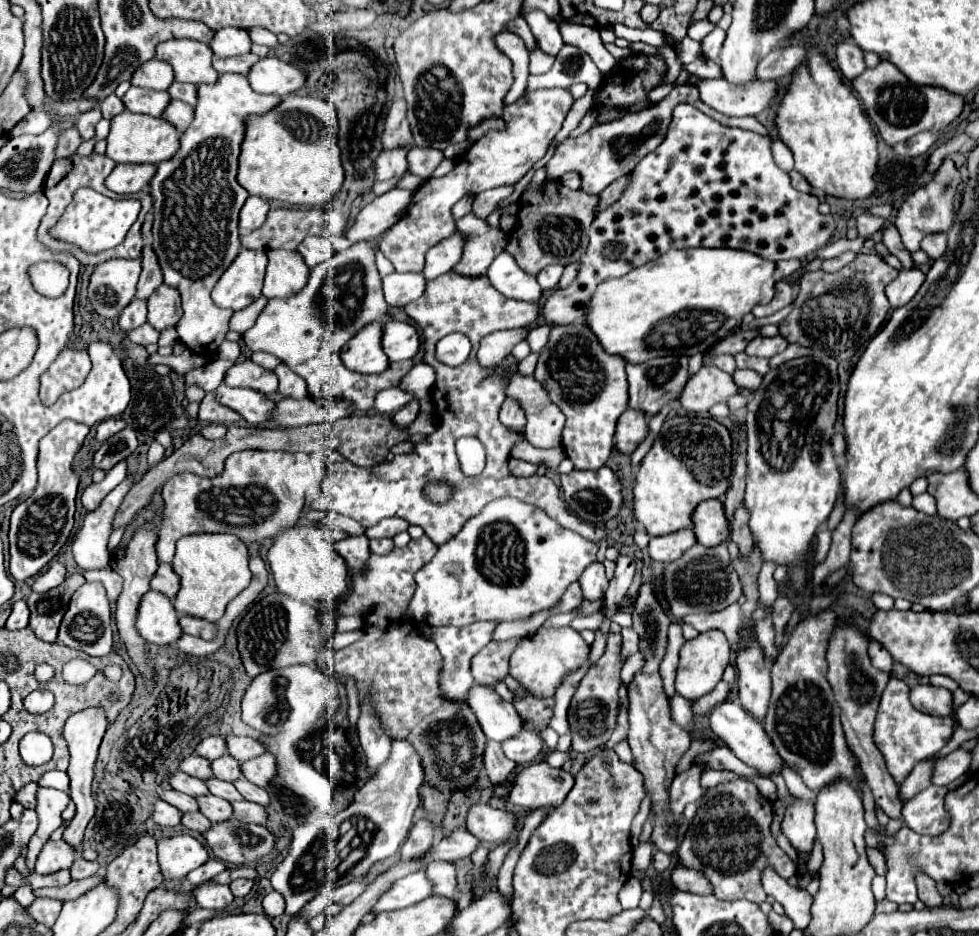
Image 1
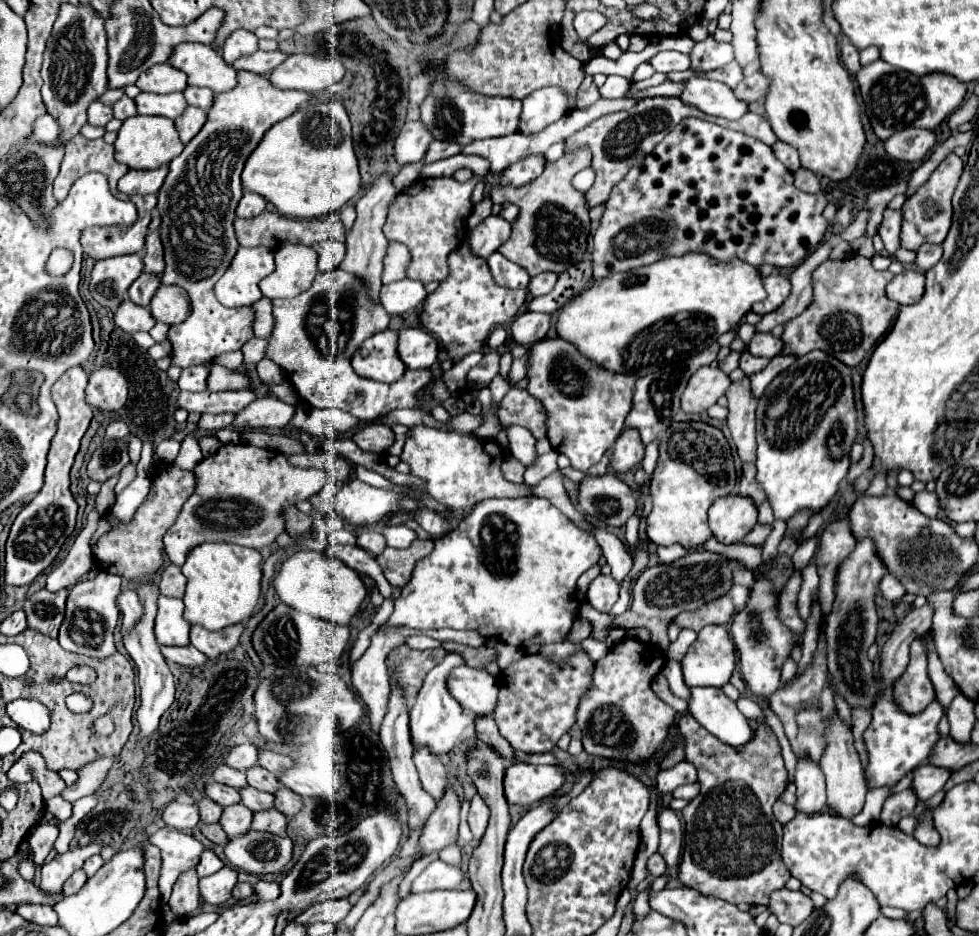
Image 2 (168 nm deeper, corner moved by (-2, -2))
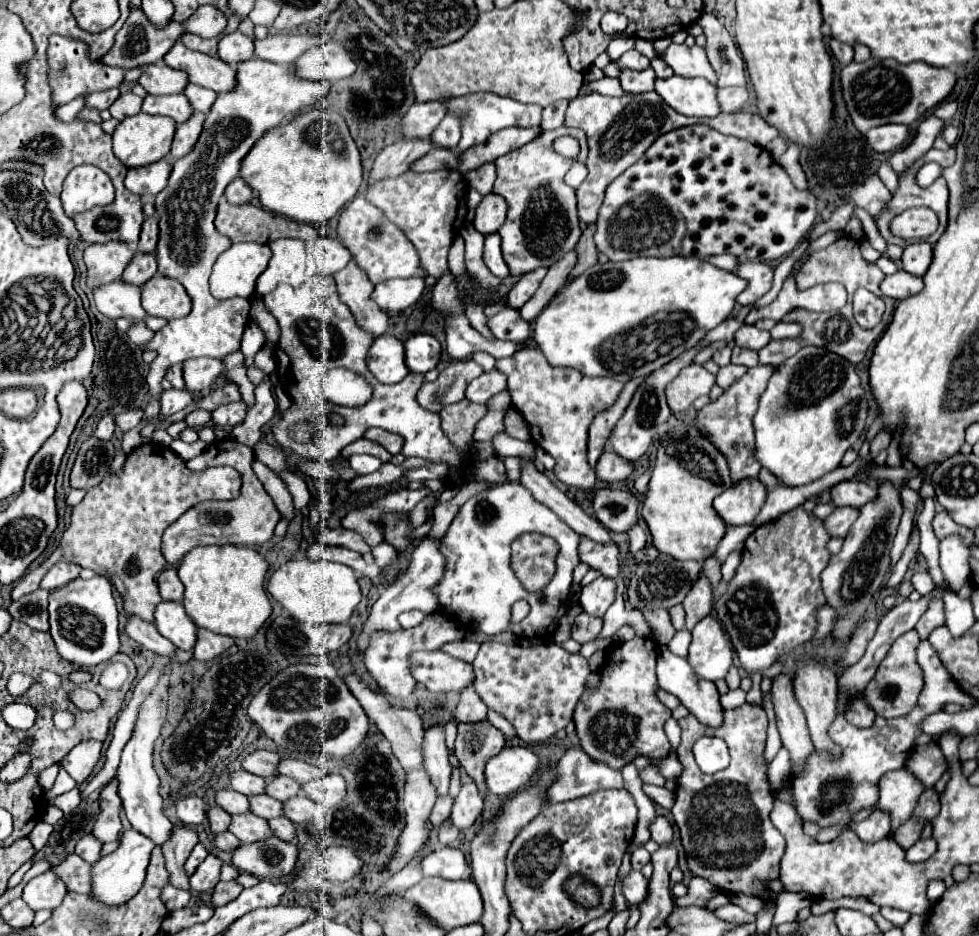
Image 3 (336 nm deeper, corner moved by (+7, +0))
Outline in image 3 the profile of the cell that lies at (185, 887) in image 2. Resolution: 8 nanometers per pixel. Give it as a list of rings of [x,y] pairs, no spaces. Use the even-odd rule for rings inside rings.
[[[174,828],[170,842],[166,842],[166,846],[162,846],[166,870],[170,874],[170,884],[180,890],[190,890],[184,864],[196,844],[198,844],[198,836],[190,828]]]

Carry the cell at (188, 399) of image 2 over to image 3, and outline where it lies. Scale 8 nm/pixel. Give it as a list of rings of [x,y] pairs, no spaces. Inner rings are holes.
[[[170,388],[170,390],[164,390],[162,396],[160,396],[160,412],[166,414],[166,416],[170,416],[174,412],[184,410],[192,402],[194,402],[194,396],[186,388],[182,388],[182,390]]]

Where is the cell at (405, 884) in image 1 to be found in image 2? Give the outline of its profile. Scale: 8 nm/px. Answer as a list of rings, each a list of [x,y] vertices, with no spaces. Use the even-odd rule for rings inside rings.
[[[443,860],[431,862],[411,884],[411,892],[429,892],[429,890],[449,890],[459,888],[465,882],[465,872],[459,866],[451,866]]]

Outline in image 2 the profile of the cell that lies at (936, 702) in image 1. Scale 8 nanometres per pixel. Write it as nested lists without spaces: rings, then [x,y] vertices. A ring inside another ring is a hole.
[[[921,638],[911,642],[911,660],[907,670],[893,684],[895,688],[895,704],[899,704],[901,712],[919,714],[935,700],[935,690],[927,674],[927,656]]]

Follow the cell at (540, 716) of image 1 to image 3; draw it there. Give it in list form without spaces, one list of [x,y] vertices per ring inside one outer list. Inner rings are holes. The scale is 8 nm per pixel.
[[[486,642],[480,646],[480,652],[474,660],[474,688],[480,700],[500,716],[504,716],[516,730],[516,736],[526,744],[540,744],[552,738],[558,730],[566,728],[572,722],[576,702],[584,692],[586,678],[590,674],[588,660],[580,654],[570,654],[562,646],[548,642],[538,646],[508,646],[498,642]]]

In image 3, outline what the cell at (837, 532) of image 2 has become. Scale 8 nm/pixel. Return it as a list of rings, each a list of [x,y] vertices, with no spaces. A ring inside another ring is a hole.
[[[834,508],[834,512],[828,518],[824,518],[822,522],[824,522],[824,528],[828,530],[830,538],[842,538],[850,530],[850,526],[858,518],[858,514],[860,514],[858,510],[850,510],[850,508]]]

